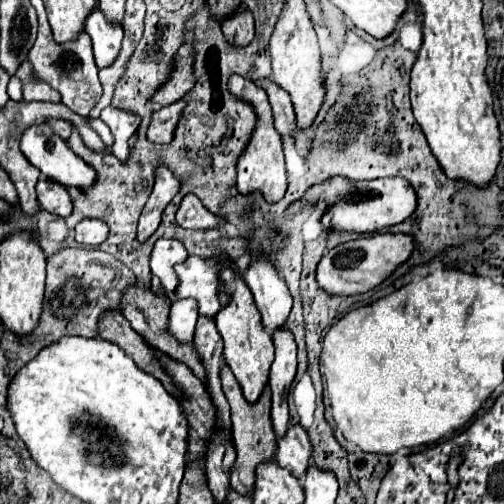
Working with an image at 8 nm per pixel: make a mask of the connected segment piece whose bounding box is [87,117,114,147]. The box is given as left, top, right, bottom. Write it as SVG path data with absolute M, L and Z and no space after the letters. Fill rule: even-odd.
M87 117L87 121L92 129L100 136L102 141L108 147L111 147L114 143L114 139L109 127L101 119L92 119Z

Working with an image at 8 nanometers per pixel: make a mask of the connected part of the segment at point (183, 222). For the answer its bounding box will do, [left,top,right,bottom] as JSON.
[176,194,216,230]

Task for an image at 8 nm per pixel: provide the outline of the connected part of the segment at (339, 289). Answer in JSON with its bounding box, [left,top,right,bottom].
[316,234,414,296]

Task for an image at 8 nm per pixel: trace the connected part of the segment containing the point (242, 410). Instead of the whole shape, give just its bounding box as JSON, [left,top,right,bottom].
[220,366,276,494]

